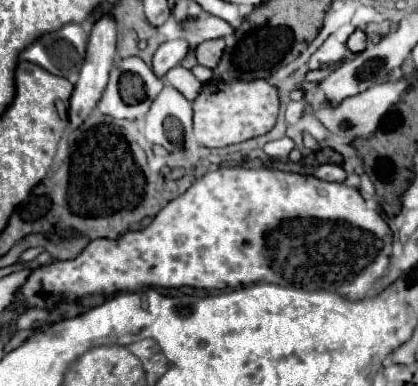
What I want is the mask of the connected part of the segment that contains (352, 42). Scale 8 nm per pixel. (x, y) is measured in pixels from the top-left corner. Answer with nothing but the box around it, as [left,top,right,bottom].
[347,30,367,54]

